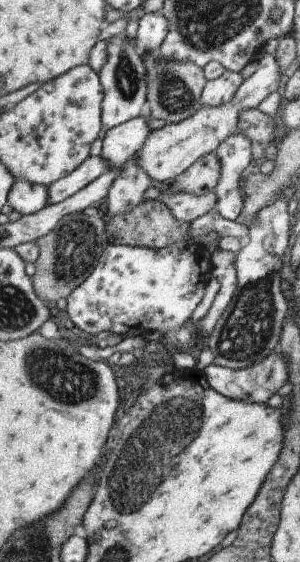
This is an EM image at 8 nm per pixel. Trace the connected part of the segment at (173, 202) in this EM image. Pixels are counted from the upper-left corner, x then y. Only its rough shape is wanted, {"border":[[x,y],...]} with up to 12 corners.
{"border":[[215,191],[200,197],[187,192],[157,200],[183,222],[211,212],[217,206]]}

